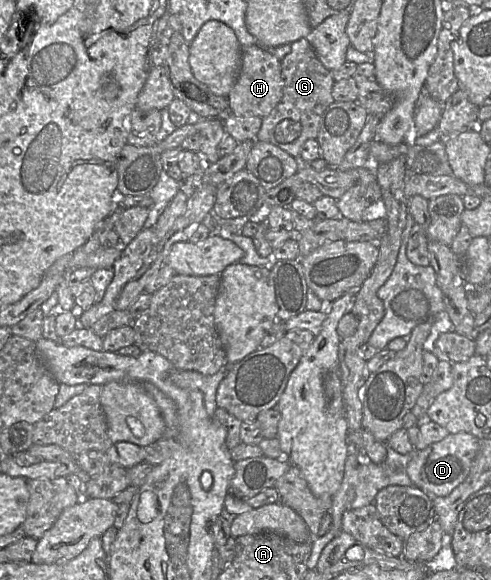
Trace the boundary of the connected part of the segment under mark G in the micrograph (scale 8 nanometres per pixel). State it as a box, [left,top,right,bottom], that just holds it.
[256,38,335,159]

